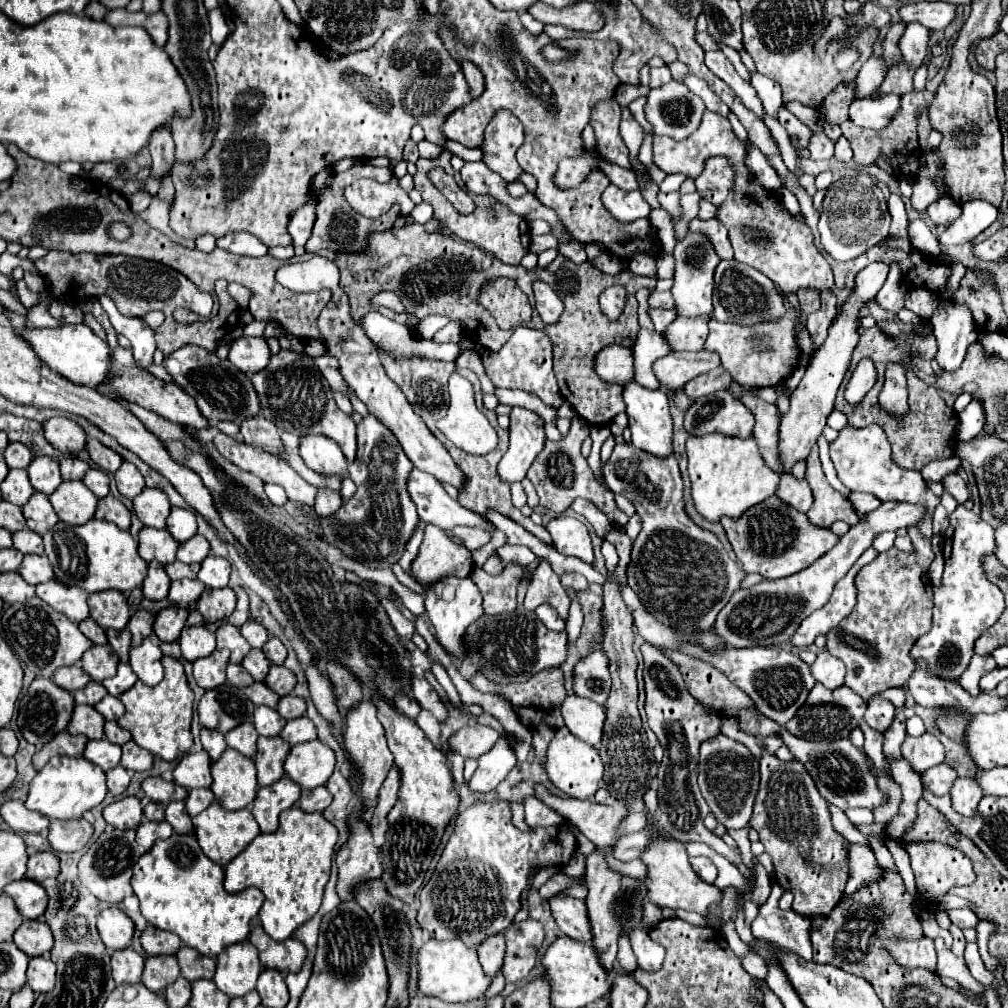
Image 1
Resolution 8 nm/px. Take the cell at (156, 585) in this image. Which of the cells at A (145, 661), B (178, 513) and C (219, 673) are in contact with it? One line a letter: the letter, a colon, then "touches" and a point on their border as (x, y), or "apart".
A: apart
B: apart
C: apart

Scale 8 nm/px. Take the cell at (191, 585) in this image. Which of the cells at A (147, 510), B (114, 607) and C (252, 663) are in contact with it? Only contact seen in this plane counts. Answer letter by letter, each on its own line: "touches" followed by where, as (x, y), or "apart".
A: apart
B: apart
C: apart

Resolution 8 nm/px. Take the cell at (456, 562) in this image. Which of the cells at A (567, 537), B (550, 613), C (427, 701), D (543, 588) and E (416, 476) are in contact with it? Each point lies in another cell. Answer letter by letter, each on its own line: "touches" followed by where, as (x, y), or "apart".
A: apart
B: apart
C: apart
D: apart
E: touches (435, 526)

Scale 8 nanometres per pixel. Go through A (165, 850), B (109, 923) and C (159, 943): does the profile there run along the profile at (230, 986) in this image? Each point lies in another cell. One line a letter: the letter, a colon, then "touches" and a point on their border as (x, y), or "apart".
A: touches (231, 944)
B: apart
C: apart

